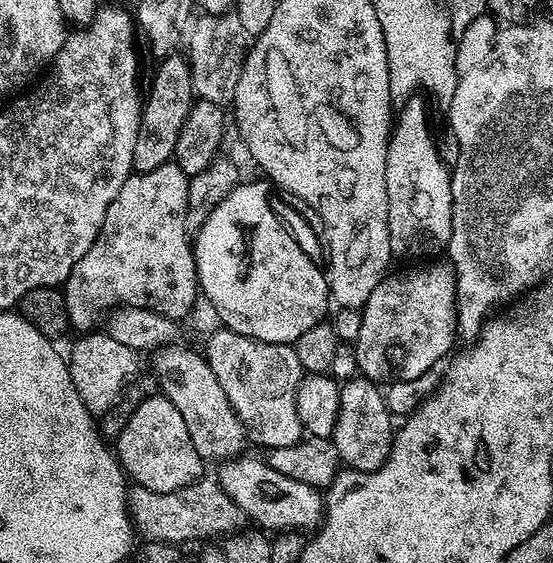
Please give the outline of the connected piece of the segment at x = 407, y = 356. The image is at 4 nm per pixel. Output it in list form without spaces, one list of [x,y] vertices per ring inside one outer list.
[[[435,261],[433,265],[423,265],[415,273],[405,277],[386,276],[375,287],[365,306],[362,308],[363,324],[359,337],[354,343],[358,372],[366,379],[381,383],[392,377],[410,380],[432,370],[439,359],[443,358],[457,341],[457,275],[453,264],[448,261]]]

